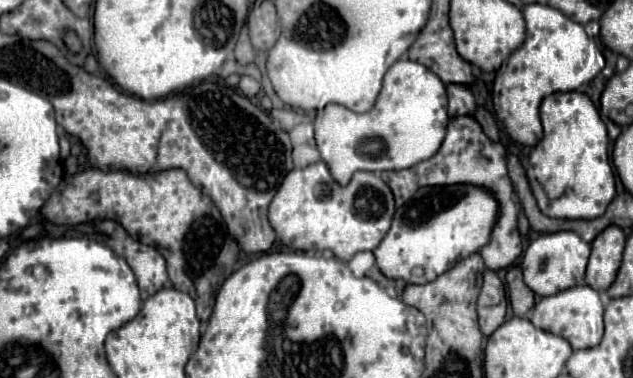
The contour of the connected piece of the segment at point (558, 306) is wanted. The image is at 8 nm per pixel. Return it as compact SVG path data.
M583 284L583 286L573 286L563 292L553 294L553 296L541 298L535 304L535 308L531 310L529 320L537 328L543 328L551 334L557 334L557 336L569 340L573 350L581 350L581 348L593 348L599 344L599 340L604 334L603 314L604 305L599 298L599 292L595 292L591 286Z

